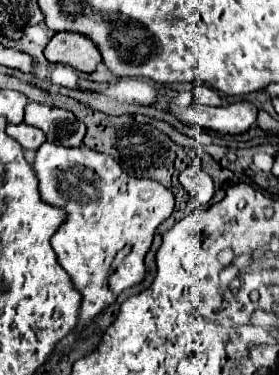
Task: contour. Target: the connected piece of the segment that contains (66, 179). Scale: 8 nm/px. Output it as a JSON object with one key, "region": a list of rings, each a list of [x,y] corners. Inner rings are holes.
{"region":[[[45,142],[35,152],[33,170],[39,180],[41,200],[67,214],[51,238],[51,248],[57,254],[59,266],[69,274],[75,290],[81,294],[79,320],[71,332],[71,336],[79,336],[97,314],[115,304],[123,290],[145,278],[143,260],[157,226],[173,212],[173,194],[155,180],[125,174],[111,156],[87,146],[67,148]],[[125,246],[131,246],[131,250],[123,264],[113,270],[113,260]]]}

